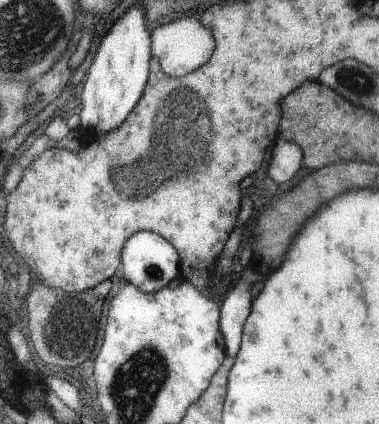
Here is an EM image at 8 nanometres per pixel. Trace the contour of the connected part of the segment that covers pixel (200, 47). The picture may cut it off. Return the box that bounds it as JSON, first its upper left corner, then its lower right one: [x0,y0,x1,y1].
[152,17,215,77]

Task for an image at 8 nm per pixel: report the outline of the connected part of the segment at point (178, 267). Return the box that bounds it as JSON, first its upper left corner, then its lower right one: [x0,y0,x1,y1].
[122,231,182,293]

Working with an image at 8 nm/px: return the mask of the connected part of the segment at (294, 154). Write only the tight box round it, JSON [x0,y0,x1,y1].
[268,141,302,183]

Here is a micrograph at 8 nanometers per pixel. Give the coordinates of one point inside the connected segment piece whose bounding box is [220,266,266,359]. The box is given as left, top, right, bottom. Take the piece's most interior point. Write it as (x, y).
(237, 304)

